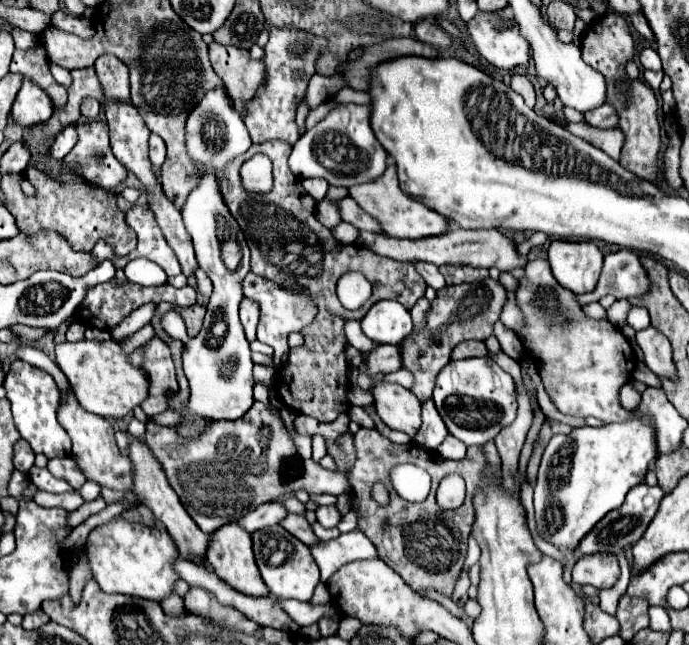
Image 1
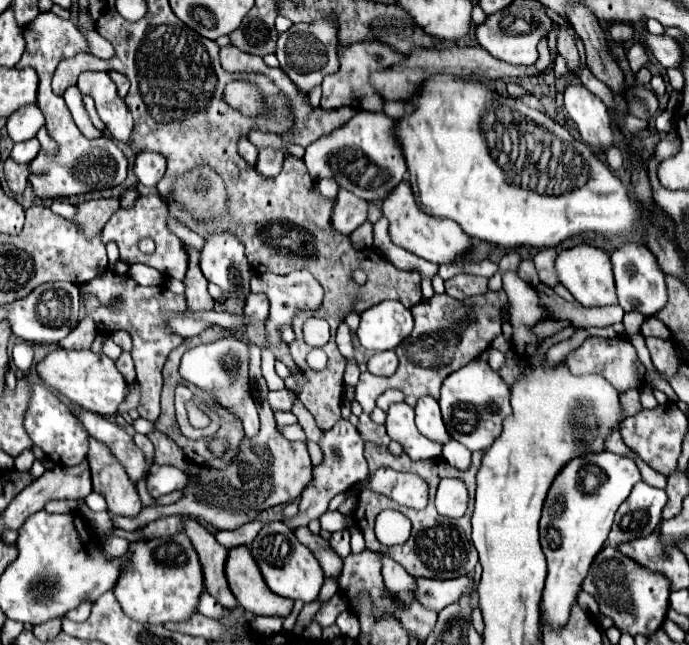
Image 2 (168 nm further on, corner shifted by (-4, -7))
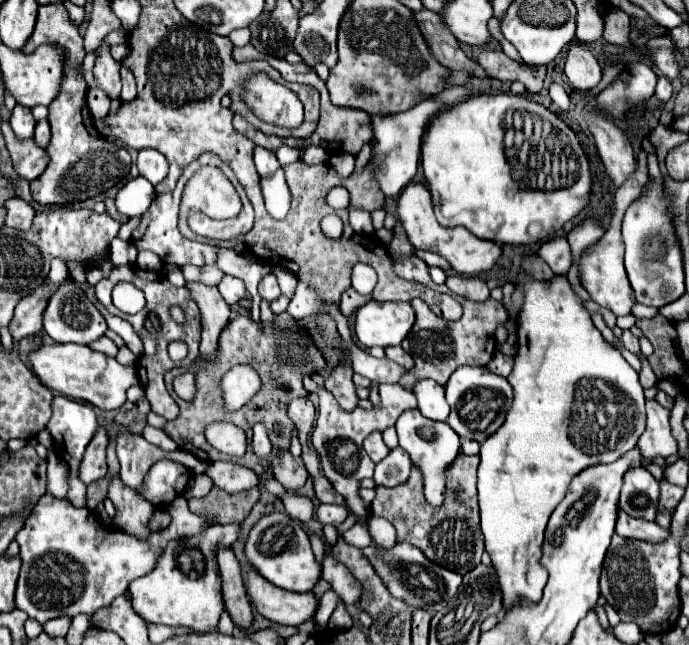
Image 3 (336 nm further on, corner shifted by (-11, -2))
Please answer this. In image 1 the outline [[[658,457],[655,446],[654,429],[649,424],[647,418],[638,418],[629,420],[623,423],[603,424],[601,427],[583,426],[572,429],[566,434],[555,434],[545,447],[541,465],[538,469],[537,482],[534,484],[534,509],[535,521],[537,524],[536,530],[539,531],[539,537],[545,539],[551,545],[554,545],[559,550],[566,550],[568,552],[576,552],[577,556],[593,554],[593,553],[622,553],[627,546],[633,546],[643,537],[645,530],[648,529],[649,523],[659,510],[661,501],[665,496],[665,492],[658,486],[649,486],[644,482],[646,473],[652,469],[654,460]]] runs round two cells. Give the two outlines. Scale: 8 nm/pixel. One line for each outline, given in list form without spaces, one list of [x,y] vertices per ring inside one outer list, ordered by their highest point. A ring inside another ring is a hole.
[[[647,418],[603,424],[598,428],[583,426],[572,429],[568,435],[553,435],[545,447],[537,482],[534,484],[534,517],[539,537],[561,551],[576,552],[581,541],[592,532],[595,525],[622,504],[627,492],[644,482],[646,473],[652,469],[657,457],[654,429]]]
[[[642,482],[636,485],[625,496],[622,504],[613,512],[607,513],[602,521],[595,525],[592,532],[584,537],[577,547],[577,556],[593,554],[593,553],[622,553],[627,546],[633,546],[643,537],[645,530],[648,529],[649,523],[659,510],[661,501],[665,496],[665,492],[658,486],[649,486]]]

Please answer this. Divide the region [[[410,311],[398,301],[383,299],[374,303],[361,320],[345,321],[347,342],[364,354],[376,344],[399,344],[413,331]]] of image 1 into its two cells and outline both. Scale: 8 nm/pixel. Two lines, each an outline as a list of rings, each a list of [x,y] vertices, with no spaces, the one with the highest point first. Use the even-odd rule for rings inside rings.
[[[383,299],[374,303],[360,320],[363,334],[375,344],[399,344],[413,331],[410,311],[398,301]]]
[[[349,319],[345,321],[344,332],[345,336],[347,336],[347,342],[364,354],[370,353],[376,346],[369,337],[363,334],[363,330],[360,327],[360,320]]]

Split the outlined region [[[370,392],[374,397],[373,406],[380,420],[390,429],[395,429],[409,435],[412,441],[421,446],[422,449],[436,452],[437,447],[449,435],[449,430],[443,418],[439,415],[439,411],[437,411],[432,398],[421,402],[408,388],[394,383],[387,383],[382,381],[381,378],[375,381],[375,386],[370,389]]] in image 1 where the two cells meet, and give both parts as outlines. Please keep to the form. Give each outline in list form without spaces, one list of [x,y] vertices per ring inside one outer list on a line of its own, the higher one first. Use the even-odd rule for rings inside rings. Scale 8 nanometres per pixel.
[[[381,378],[375,381],[370,392],[380,420],[390,429],[406,433],[413,441],[422,424],[422,402],[408,388],[387,383]]]
[[[432,398],[422,402],[421,420],[421,427],[413,442],[421,446],[422,449],[436,452],[437,447],[449,435],[449,430],[439,415]]]

